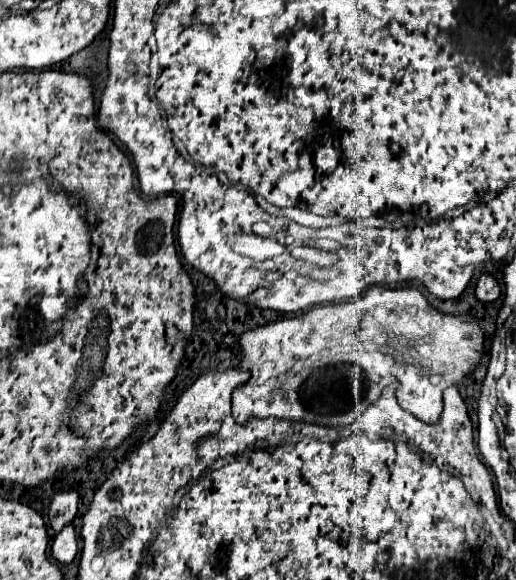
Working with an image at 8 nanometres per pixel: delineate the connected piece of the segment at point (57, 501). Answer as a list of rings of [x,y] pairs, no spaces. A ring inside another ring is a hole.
[[[74,490],[60,492],[50,502],[50,525],[59,533],[66,524],[70,524],[78,512],[78,494]]]

